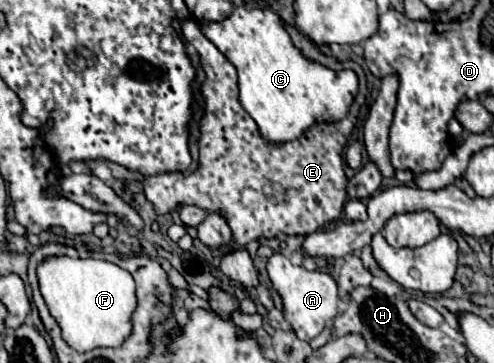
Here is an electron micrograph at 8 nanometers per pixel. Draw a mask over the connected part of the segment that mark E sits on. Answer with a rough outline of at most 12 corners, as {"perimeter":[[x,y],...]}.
{"perimeter":[[196,19],[200,167],[144,179],[166,215],[216,211],[238,247],[340,219],[360,101],[280,147]]}

